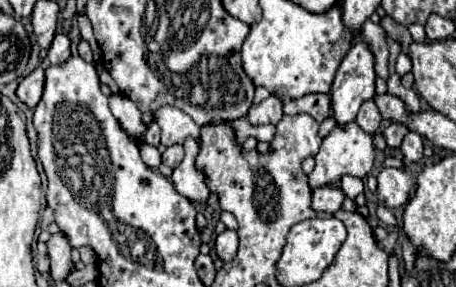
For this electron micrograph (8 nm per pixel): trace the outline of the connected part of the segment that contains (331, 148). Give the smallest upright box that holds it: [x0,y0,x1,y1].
[309,121,375,189]

